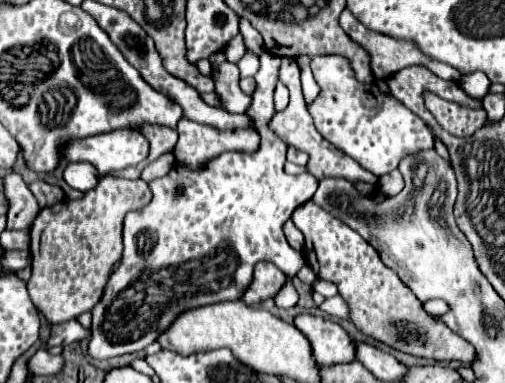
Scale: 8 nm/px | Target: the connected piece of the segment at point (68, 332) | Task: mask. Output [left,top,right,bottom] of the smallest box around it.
[48,320,90,346]

